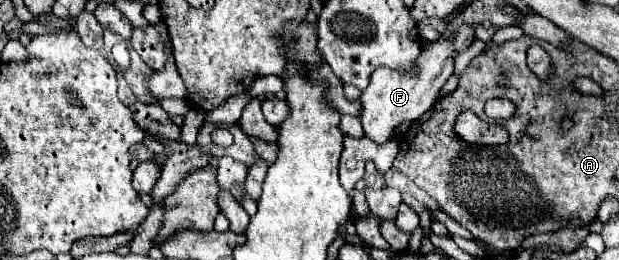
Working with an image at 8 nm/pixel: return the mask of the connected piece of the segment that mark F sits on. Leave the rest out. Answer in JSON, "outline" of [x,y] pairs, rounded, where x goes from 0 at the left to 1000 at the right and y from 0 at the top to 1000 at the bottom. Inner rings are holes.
{"outline":[[[740,119],[737,135],[717,135],[717,150],[695,165],[682,212],[675,219],[675,288],[643,288],[640,273],[630,273],[624,258],[614,258],[601,281],[595,335],[582,365],[582,473],[588,488],[588,512],[604,550],[624,550],[637,527],[640,481],[649,465],[672,465],[679,458],[711,373],[714,327],[724,312],[724,296],[733,273],[733,212],[740,196],[750,196],[763,173],[766,135],[759,119]]]}

